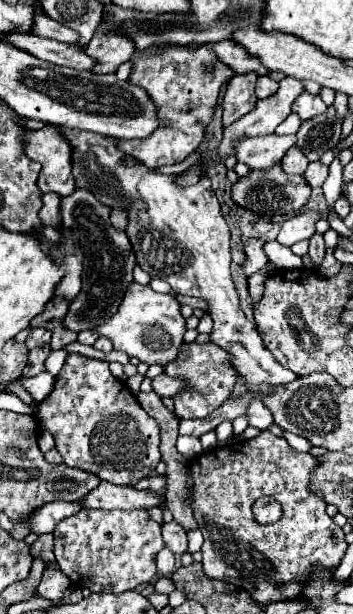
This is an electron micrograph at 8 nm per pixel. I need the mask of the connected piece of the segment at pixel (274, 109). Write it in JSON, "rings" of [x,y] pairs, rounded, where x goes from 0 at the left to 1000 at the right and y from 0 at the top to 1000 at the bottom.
{"rings":[[[802,127],[790,147],[768,160],[728,163],[722,179],[632,208],[632,225],[615,238],[615,257],[632,261],[643,254],[666,254],[666,231],[694,221],[756,221],[773,218],[779,208],[824,186],[830,163],[858,150],[858,137],[836,127]]]}

